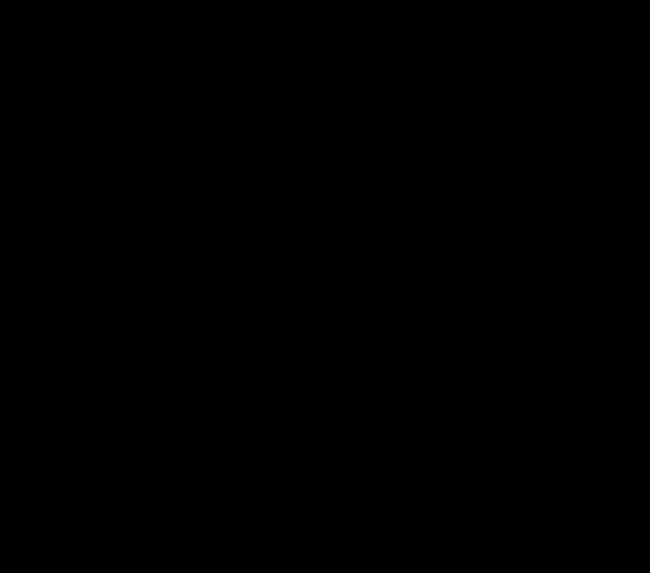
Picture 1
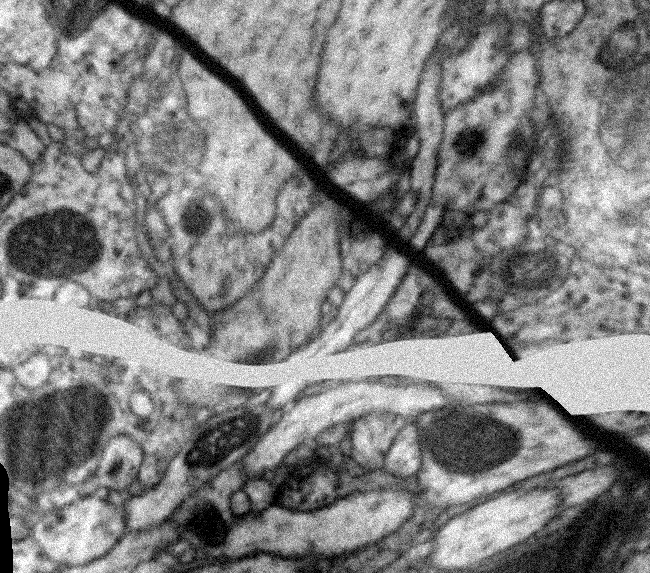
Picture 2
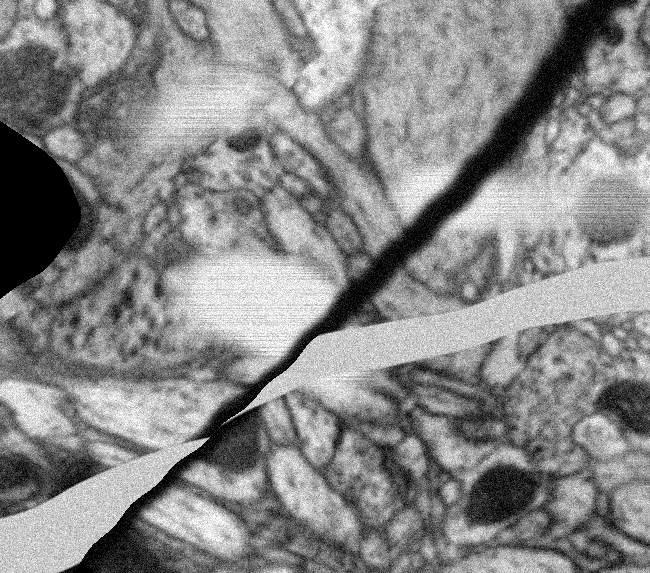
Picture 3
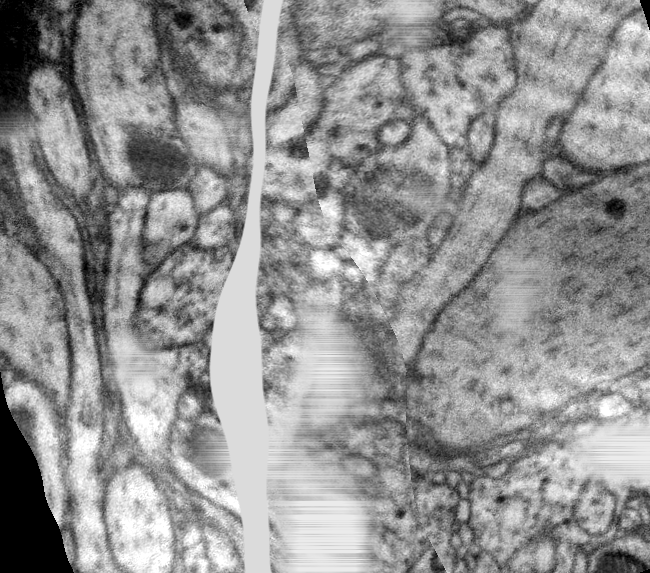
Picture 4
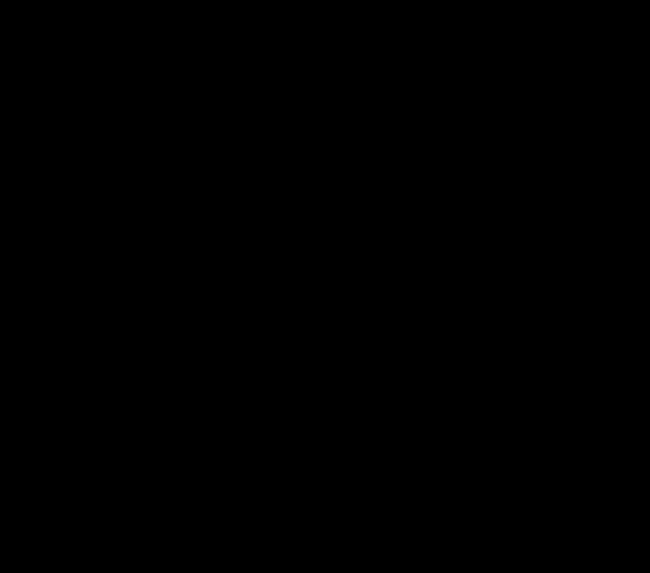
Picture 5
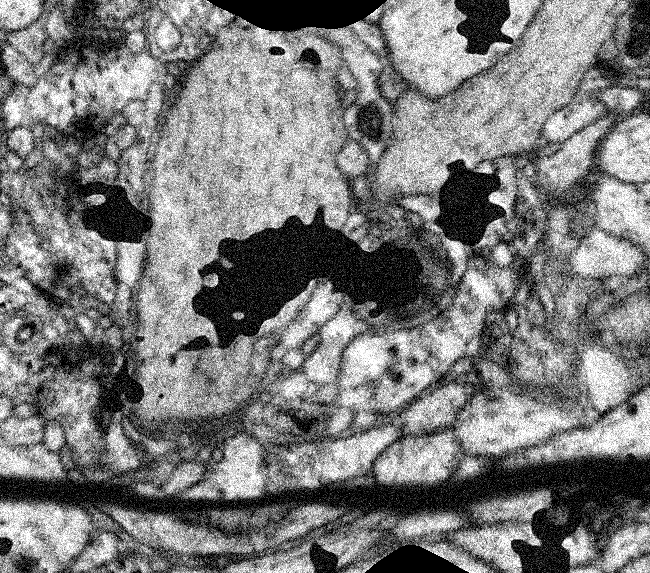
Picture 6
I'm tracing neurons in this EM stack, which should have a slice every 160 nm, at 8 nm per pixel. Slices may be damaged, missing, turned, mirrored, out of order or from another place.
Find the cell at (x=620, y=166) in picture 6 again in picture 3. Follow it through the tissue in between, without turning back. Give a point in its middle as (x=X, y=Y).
(x=100, y=40)

